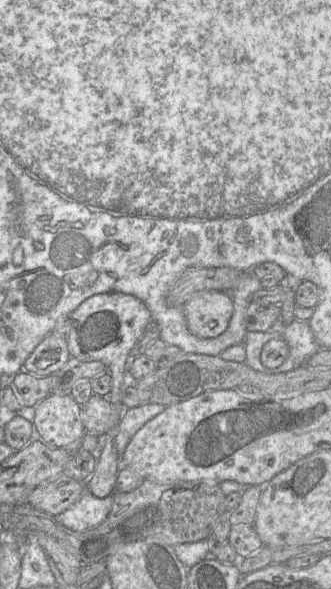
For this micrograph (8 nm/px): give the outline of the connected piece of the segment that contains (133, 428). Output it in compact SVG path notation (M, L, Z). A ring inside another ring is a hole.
M147 404L124 410L114 439L114 447L120 458L135 433L165 408L161 404Z

